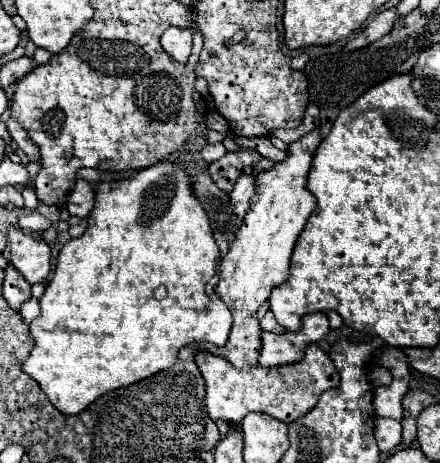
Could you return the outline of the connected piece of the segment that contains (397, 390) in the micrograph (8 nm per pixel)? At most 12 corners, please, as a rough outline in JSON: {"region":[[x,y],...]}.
{"region":[[409,377],[377,387],[373,407],[379,417],[401,419],[401,399]]}

